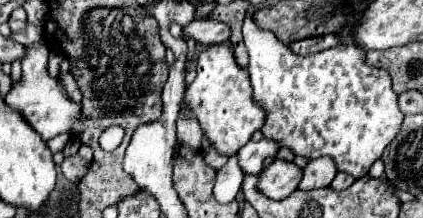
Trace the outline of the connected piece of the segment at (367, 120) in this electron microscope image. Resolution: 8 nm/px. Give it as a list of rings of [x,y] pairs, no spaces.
[[[244,16],[242,32],[244,44],[250,54],[248,72],[254,88],[254,100],[266,110],[266,124],[262,128],[262,134],[294,150],[294,154],[298,156],[330,156],[334,158],[340,172],[348,172],[354,178],[366,176],[370,166],[382,156],[384,148],[396,138],[404,120],[388,72],[384,68],[364,64],[366,50],[356,48],[356,44],[340,44],[336,48],[328,48],[310,56],[298,56],[288,46],[280,44],[272,32],[260,30],[250,16]]]

